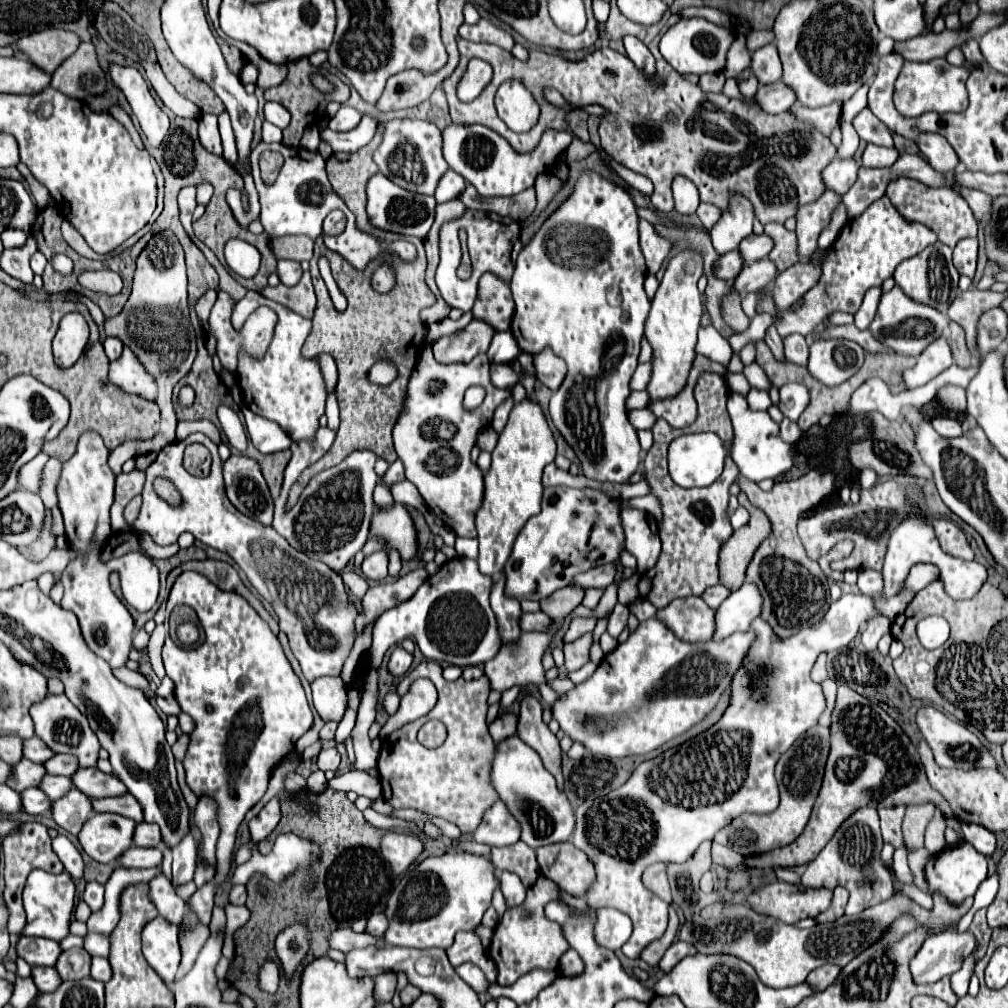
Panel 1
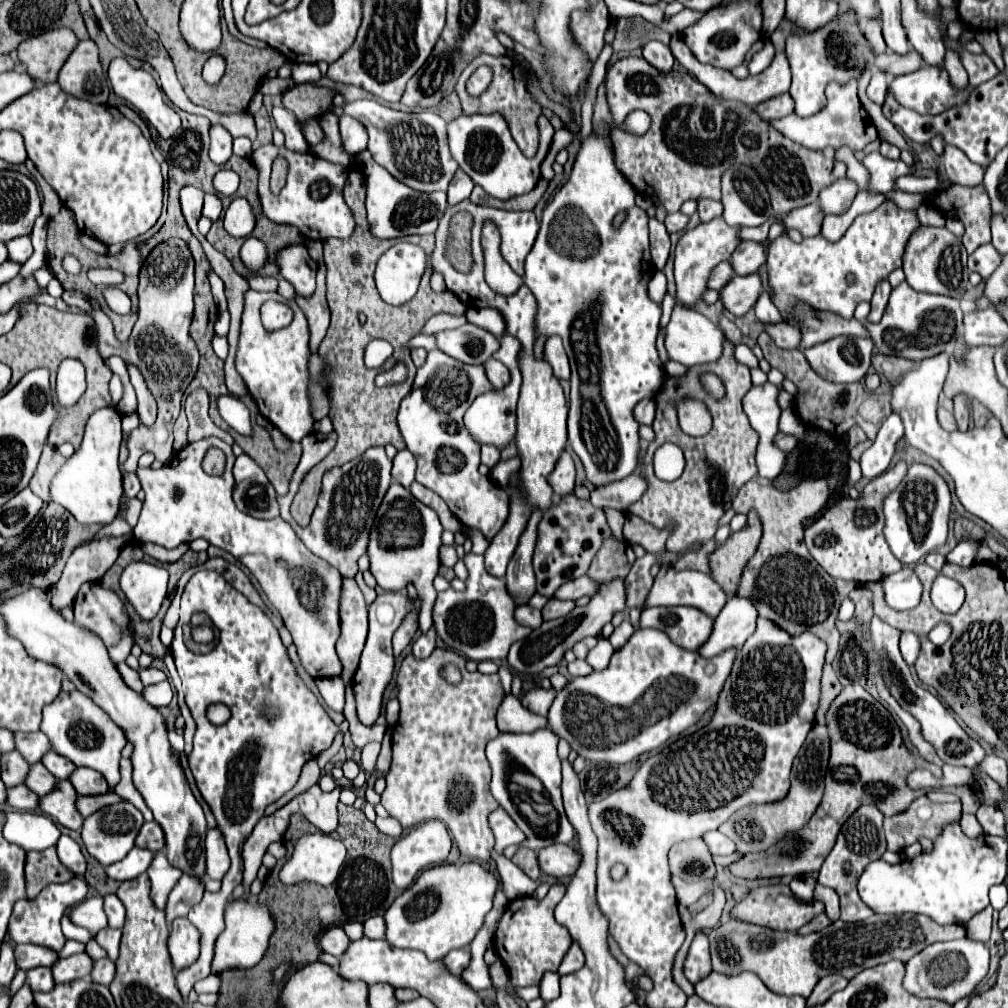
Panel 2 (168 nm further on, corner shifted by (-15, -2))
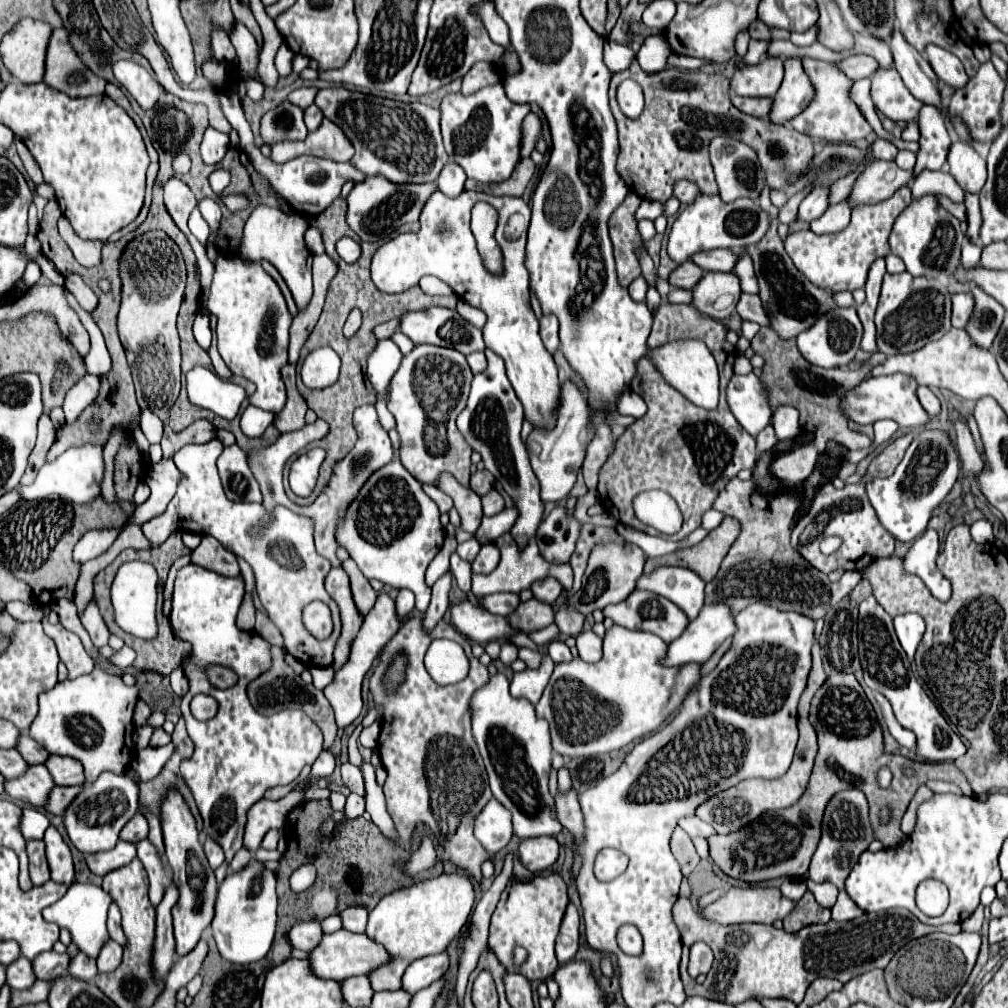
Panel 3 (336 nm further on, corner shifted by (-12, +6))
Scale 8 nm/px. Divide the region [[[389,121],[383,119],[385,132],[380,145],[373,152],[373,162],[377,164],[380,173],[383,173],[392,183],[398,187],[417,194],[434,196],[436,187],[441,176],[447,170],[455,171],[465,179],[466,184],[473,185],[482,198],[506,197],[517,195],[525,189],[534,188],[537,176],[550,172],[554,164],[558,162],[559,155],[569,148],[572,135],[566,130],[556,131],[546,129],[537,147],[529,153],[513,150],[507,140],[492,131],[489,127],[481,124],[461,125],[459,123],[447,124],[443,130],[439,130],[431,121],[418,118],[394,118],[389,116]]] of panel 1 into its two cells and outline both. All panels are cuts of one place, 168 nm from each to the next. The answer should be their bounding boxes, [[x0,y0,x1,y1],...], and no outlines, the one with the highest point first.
[[373,118,449,196],[441,124,572,198]]

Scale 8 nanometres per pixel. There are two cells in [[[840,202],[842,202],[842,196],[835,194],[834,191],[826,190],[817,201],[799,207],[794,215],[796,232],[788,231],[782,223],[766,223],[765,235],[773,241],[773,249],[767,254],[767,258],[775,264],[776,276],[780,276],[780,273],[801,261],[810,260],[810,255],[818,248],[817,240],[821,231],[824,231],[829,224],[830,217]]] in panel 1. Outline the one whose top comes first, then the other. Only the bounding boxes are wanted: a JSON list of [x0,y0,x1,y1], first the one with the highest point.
[[794,190,842,261],[764,222,801,276]]

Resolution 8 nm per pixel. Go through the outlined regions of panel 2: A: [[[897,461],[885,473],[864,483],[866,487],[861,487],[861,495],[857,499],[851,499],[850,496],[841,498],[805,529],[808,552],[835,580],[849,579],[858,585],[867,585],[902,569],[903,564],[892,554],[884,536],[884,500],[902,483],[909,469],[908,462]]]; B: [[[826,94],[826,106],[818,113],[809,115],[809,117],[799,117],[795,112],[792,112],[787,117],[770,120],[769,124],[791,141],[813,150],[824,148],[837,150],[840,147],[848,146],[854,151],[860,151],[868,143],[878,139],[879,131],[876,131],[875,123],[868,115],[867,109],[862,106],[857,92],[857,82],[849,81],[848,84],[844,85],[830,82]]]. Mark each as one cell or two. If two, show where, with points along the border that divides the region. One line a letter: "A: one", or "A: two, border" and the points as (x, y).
A: one
B: one

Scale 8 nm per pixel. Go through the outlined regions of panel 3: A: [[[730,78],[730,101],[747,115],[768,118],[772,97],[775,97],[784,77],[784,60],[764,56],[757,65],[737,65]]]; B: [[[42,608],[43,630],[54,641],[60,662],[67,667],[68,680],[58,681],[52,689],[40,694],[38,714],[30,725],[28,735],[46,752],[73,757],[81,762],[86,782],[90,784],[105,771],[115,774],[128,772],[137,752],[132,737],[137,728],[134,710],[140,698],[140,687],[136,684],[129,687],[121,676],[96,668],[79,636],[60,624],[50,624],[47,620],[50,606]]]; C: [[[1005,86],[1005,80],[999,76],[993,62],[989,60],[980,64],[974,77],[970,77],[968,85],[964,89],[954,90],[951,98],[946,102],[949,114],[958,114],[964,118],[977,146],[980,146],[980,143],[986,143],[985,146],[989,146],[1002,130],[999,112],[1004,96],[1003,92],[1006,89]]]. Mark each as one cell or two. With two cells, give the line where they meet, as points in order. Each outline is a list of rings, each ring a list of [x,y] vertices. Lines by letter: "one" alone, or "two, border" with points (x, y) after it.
A: two, border (731, 93), (742, 96), (771, 98)
B: two, border (95, 668), (81, 674), (68, 680)
C: one

